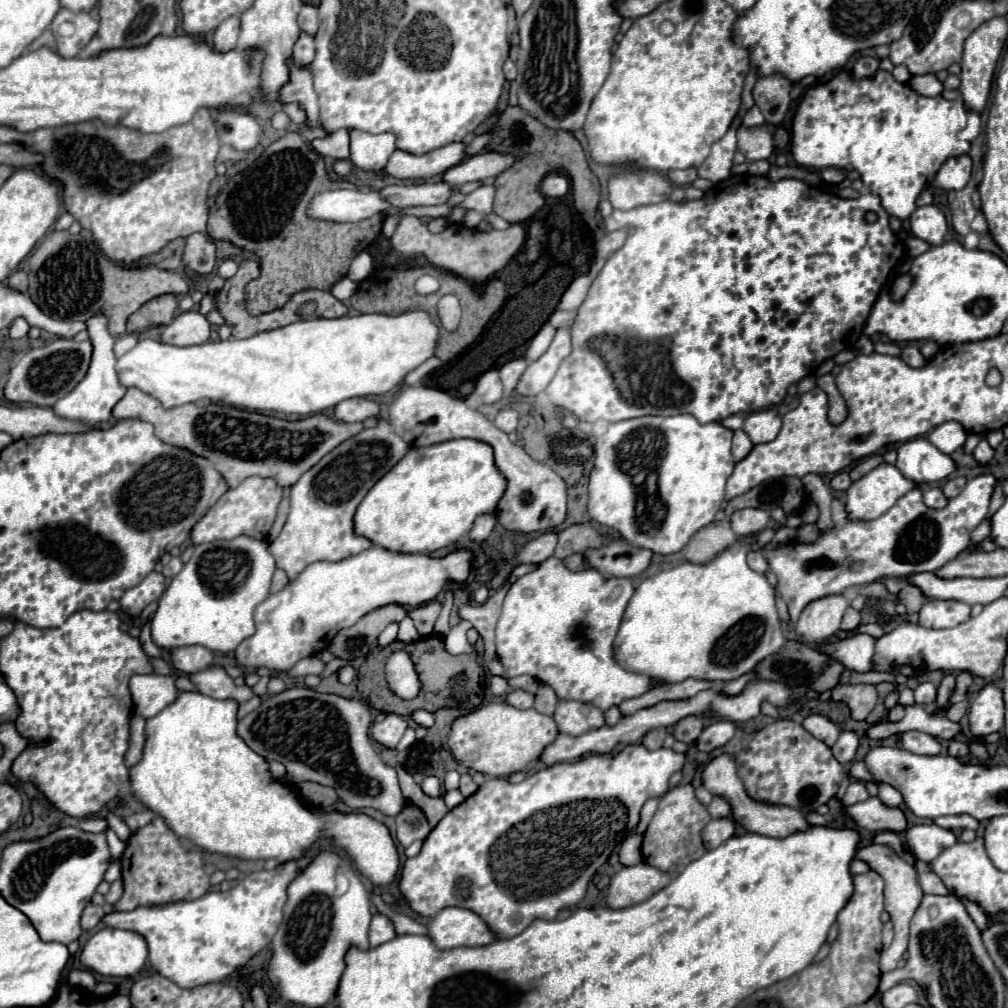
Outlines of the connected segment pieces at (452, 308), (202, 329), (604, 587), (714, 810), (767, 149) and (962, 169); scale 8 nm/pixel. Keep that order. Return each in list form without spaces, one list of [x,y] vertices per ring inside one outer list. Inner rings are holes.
[[[440,300],[438,302],[438,316],[442,320],[442,326],[452,332],[458,328],[460,322],[460,304],[458,300]]]
[[[182,312],[176,316],[164,330],[162,330],[162,342],[172,344],[172,346],[194,346],[194,344],[204,344],[210,338],[210,322],[194,312]]]
[[[556,556],[540,562],[536,570],[518,578],[510,586],[496,624],[496,652],[506,676],[514,678],[528,674],[554,688],[560,700],[590,702],[602,710],[618,706],[622,700],[646,694],[652,688],[652,678],[622,668],[614,656],[614,638],[634,590],[636,586],[632,578],[606,578],[596,568],[572,572]]]
[[[714,796],[710,806],[708,806],[708,812],[712,818],[730,818],[732,810],[730,810],[730,804],[722,798],[722,796]]]
[[[754,126],[738,128],[738,150],[746,156],[748,162],[754,160],[766,160],[774,152],[774,142],[772,142],[772,132],[766,126]]]
[[[968,154],[950,158],[938,170],[934,184],[942,190],[962,190],[970,180],[970,170],[972,170],[972,160]]]

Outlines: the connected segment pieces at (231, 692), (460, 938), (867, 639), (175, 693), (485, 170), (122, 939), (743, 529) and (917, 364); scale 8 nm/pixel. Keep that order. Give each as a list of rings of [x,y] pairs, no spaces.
[[[212,666],[208,670],[196,672],[190,676],[190,680],[196,684],[198,692],[210,698],[218,698],[218,700],[234,700],[238,704],[250,700],[254,696],[250,686],[236,686],[232,682],[232,678],[224,672],[224,668],[220,666]]]
[[[444,908],[428,922],[428,936],[438,948],[486,946],[496,940],[486,922],[466,908]]]
[[[868,634],[852,636],[848,640],[838,642],[824,642],[816,646],[818,652],[838,660],[844,668],[854,672],[870,672],[874,670],[874,654],[876,654],[876,640]]]
[[[160,674],[132,676],[130,692],[134,696],[134,712],[138,716],[144,716],[146,720],[162,712],[168,704],[172,704],[180,696],[174,676]]]
[[[480,152],[470,158],[464,158],[460,164],[448,168],[442,178],[452,186],[462,186],[466,182],[496,178],[498,174],[512,168],[516,162],[514,154],[498,154],[498,152]]]
[[[102,928],[82,948],[80,962],[102,976],[124,978],[136,974],[148,958],[140,934],[116,928]]]
[[[742,508],[742,510],[736,510],[732,516],[730,516],[730,524],[732,524],[732,530],[734,534],[738,536],[750,536],[750,534],[756,534],[756,532],[762,532],[768,524],[768,512],[766,510],[760,510],[760,508]]]
[[[906,346],[902,350],[902,360],[912,366],[912,368],[922,368],[926,364],[926,358],[922,356],[922,352],[916,346]]]

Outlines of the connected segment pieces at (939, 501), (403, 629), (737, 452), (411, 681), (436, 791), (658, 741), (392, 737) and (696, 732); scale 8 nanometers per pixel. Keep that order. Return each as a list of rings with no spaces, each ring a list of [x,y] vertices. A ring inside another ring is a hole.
[[[932,486],[932,488],[924,490],[924,504],[928,508],[944,508],[946,498],[944,498],[944,494],[942,494],[942,490],[938,486]]]
[[[404,618],[402,622],[400,622],[400,630],[398,630],[398,640],[400,642],[416,642],[420,638],[420,634],[418,634],[418,630],[416,630],[416,626],[414,626],[414,622],[410,620],[410,618]]]
[[[736,430],[734,432],[734,438],[732,438],[732,456],[734,456],[734,460],[738,462],[738,460],[742,460],[750,450],[752,450],[752,440],[746,436],[746,432],[744,430]]]
[[[394,652],[386,662],[386,678],[392,692],[396,692],[402,700],[416,698],[420,690],[420,682],[414,670],[414,664],[406,652]]]
[[[434,776],[426,778],[426,780],[422,782],[422,790],[424,790],[424,794],[428,794],[428,796],[432,796],[432,798],[440,796],[440,782],[438,782],[438,778],[434,778]]]
[[[666,728],[650,730],[650,732],[642,738],[642,746],[646,746],[648,750],[658,750],[658,748],[662,748],[664,738],[666,738]]]
[[[386,714],[386,718],[382,722],[374,722],[372,724],[372,738],[376,742],[380,742],[386,748],[396,748],[396,744],[400,742],[404,730],[408,728],[408,722],[404,716],[400,714]]]
[[[686,716],[686,718],[682,718],[682,720],[676,724],[674,738],[690,746],[690,744],[696,742],[696,738],[700,736],[702,730],[704,730],[704,720],[702,720],[702,718],[698,718],[698,716]]]

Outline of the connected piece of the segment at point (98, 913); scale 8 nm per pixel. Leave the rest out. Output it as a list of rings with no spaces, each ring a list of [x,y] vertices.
[[[88,904],[88,906],[84,908],[84,912],[82,912],[82,928],[84,928],[84,930],[92,930],[92,928],[100,922],[102,916],[104,916],[102,906]]]

